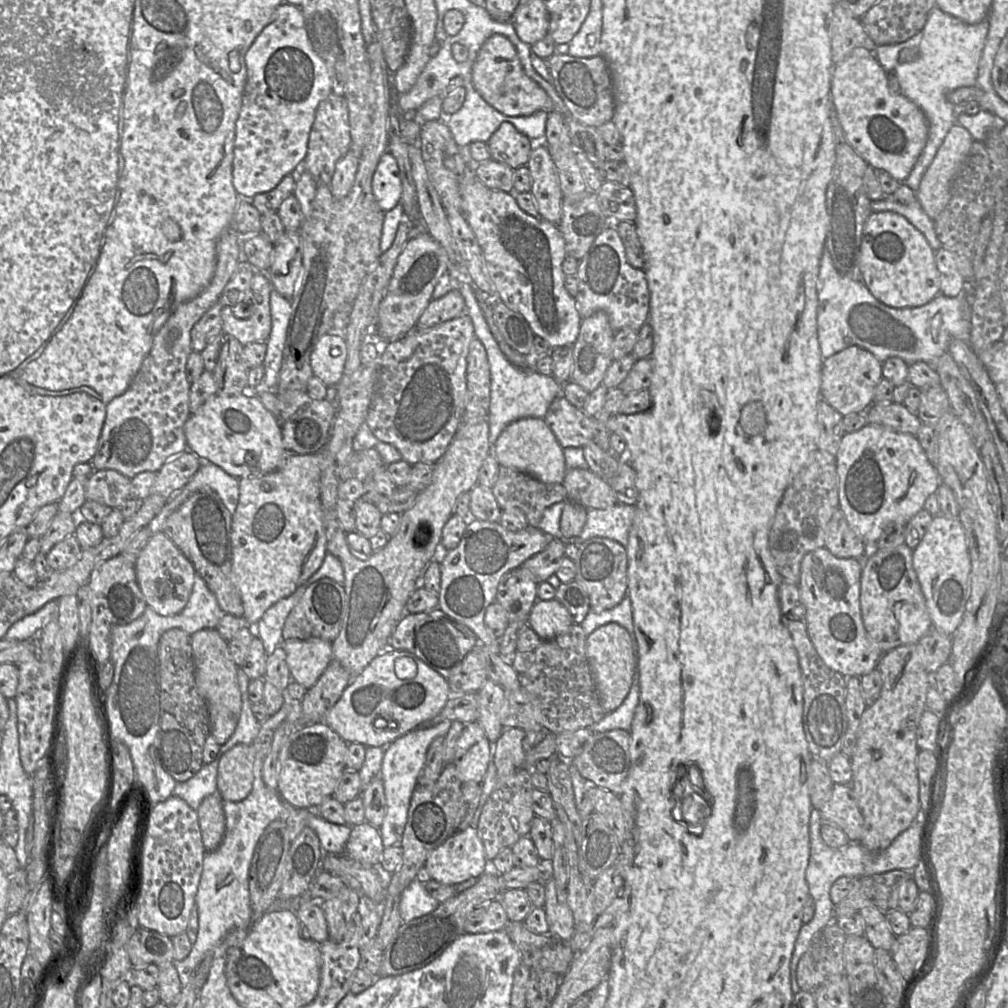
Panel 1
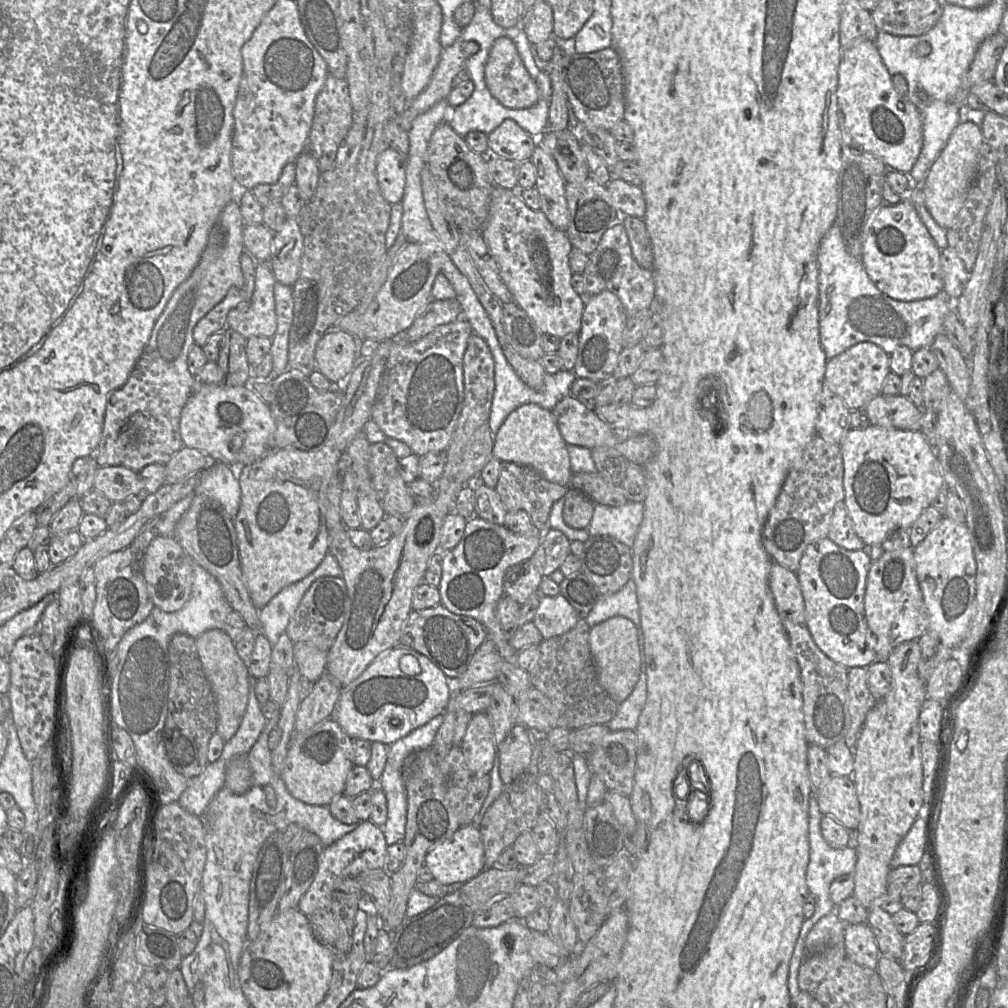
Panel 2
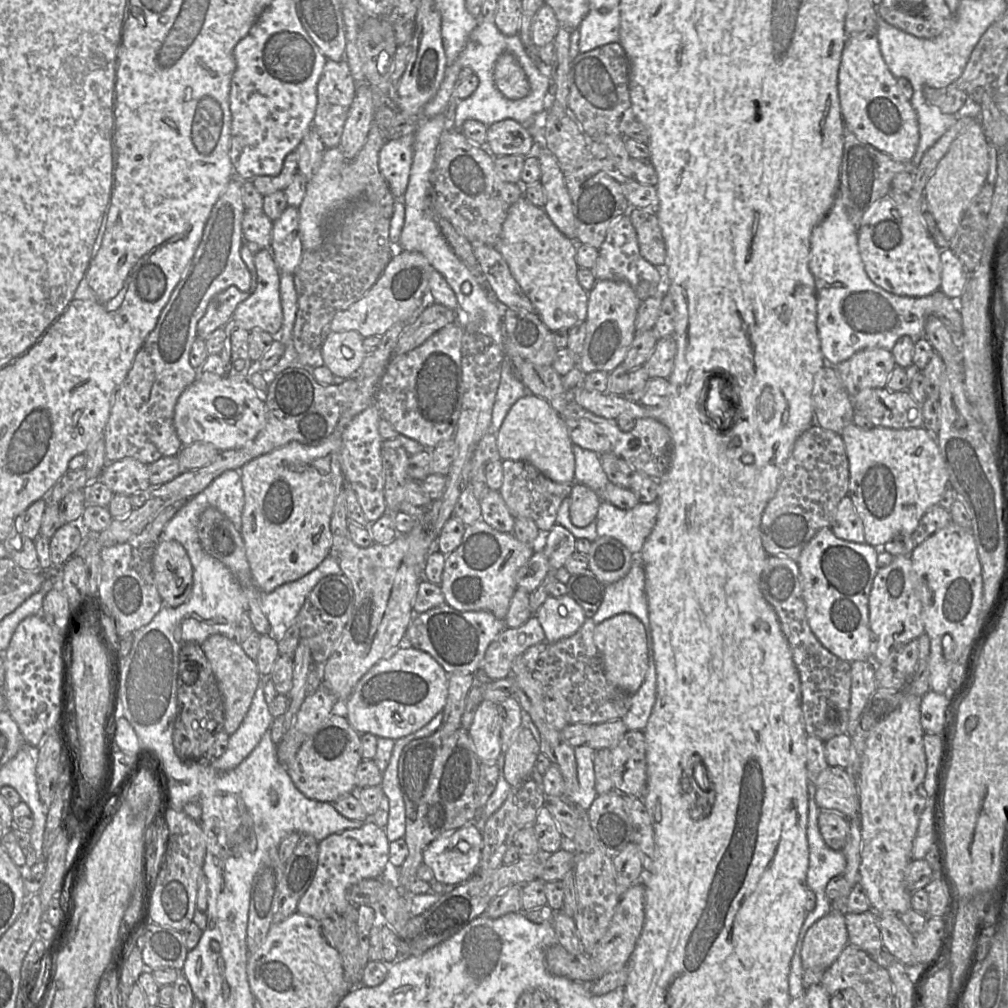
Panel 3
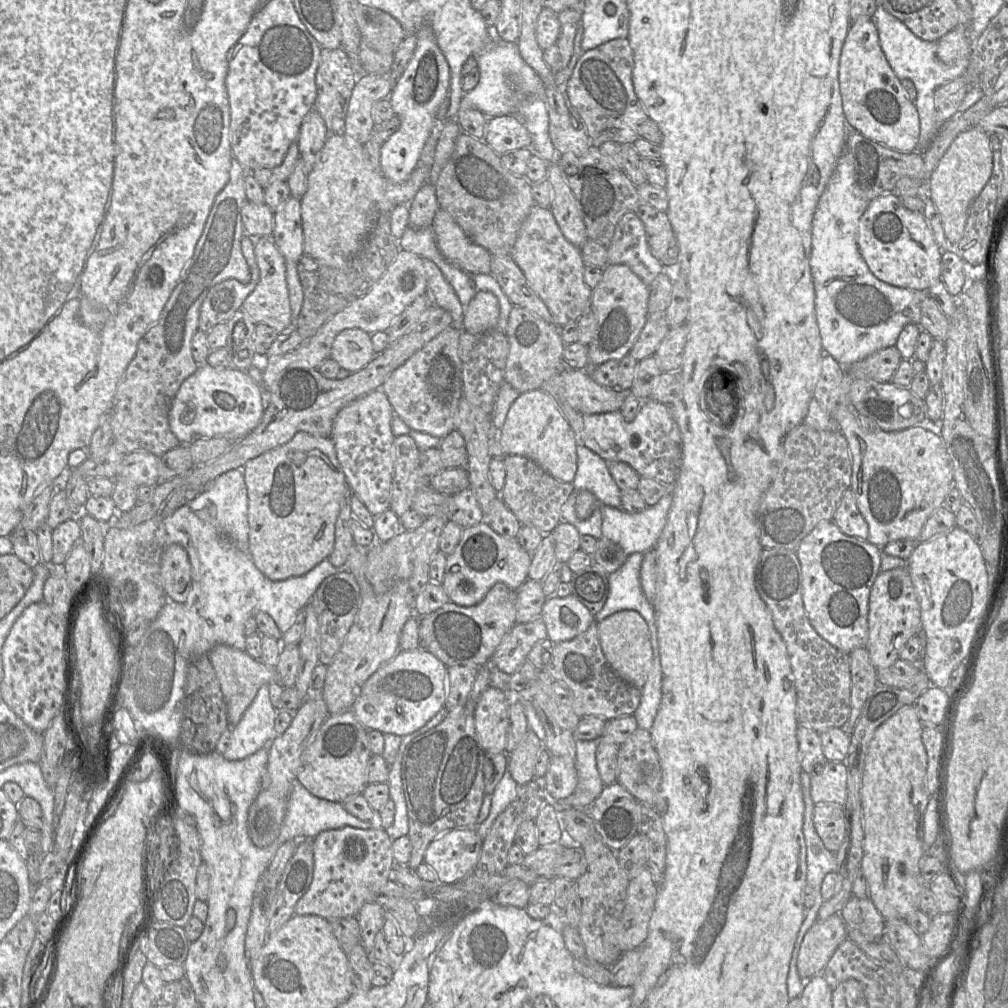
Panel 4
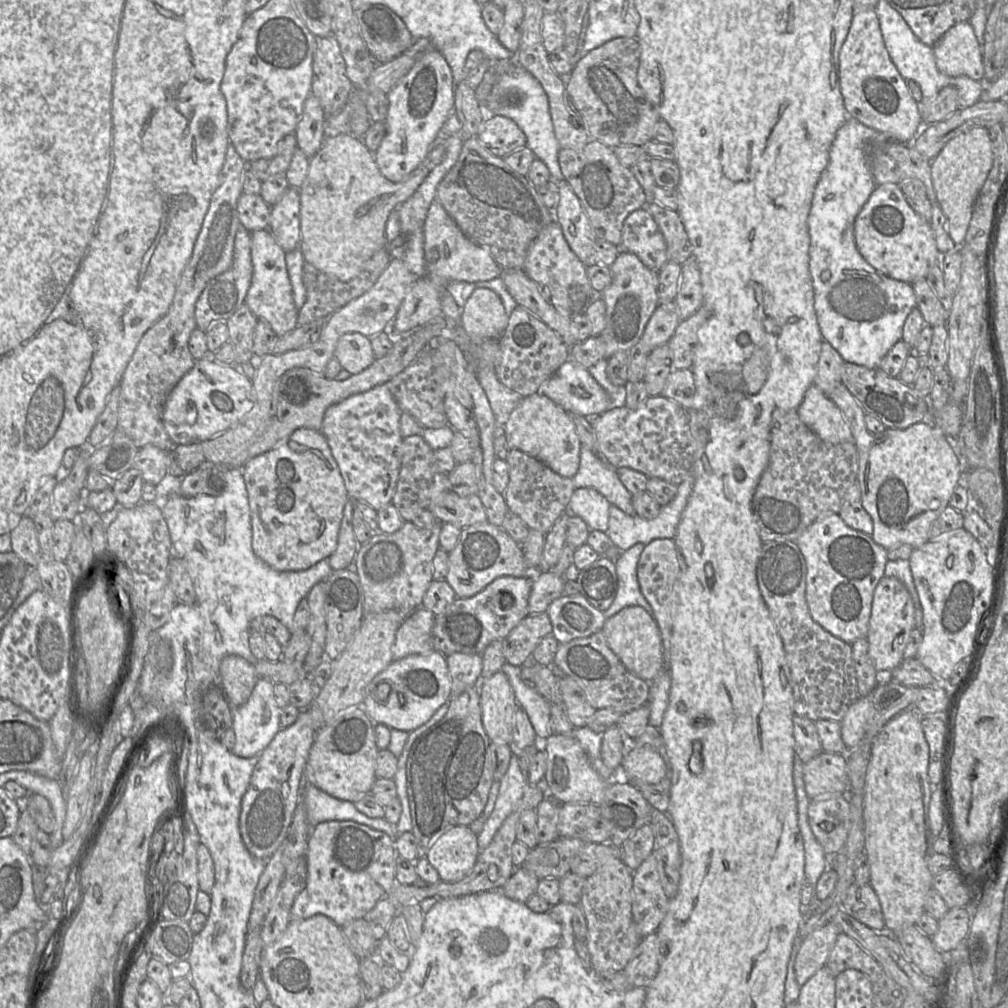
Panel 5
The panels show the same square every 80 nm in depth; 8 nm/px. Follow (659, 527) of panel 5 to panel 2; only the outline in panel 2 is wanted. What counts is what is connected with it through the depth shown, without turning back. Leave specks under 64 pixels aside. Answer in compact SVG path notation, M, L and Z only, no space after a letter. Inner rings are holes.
M628 501L619 507L595 504L591 522L587 528L590 536L609 535L633 547L636 534L644 516L644 504Z

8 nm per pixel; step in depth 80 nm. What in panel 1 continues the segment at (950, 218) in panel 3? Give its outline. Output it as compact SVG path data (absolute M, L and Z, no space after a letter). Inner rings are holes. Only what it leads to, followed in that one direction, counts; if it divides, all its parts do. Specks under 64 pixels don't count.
M955 123L949 130L931 165L926 170L916 197L924 212L935 220L945 209L951 198L951 186L969 154L974 139L967 129Z

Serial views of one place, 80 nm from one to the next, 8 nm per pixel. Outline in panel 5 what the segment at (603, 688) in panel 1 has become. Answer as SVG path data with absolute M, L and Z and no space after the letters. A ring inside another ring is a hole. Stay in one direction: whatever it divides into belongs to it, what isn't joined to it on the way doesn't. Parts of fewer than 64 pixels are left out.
M628 606L606 619L601 630L611 650L634 675L650 682L664 669L663 644L655 618L641 606Z

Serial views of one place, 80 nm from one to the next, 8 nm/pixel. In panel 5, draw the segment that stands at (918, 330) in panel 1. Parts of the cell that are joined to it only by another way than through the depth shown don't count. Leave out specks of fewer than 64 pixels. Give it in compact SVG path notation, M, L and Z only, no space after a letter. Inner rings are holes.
M848 117L835 135L828 164L814 190L807 219L810 237L809 272L814 291L814 309L822 338L839 352L845 362L871 369L879 368L885 355L902 339L904 323L910 312L918 307L912 285L877 271L862 257L855 244L855 219L877 187L866 163L865 145L870 142L888 141L894 140L865 126L857 119Z

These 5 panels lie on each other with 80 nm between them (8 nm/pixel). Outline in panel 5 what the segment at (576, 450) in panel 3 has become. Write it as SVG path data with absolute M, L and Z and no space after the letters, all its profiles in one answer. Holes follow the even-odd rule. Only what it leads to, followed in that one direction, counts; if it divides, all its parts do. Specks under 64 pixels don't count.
M584 445L580 447L579 467L571 478L577 488L593 488L610 503L628 515L636 515L632 504L632 494L625 488L616 470L601 459L595 451Z

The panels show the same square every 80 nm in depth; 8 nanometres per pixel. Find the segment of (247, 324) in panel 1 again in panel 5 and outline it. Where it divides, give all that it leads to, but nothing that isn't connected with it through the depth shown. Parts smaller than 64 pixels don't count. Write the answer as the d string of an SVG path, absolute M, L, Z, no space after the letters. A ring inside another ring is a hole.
M269 228L251 232L253 272L245 303L257 318L266 319L278 336L298 326L299 310L293 300L285 256L286 252L276 242Z

